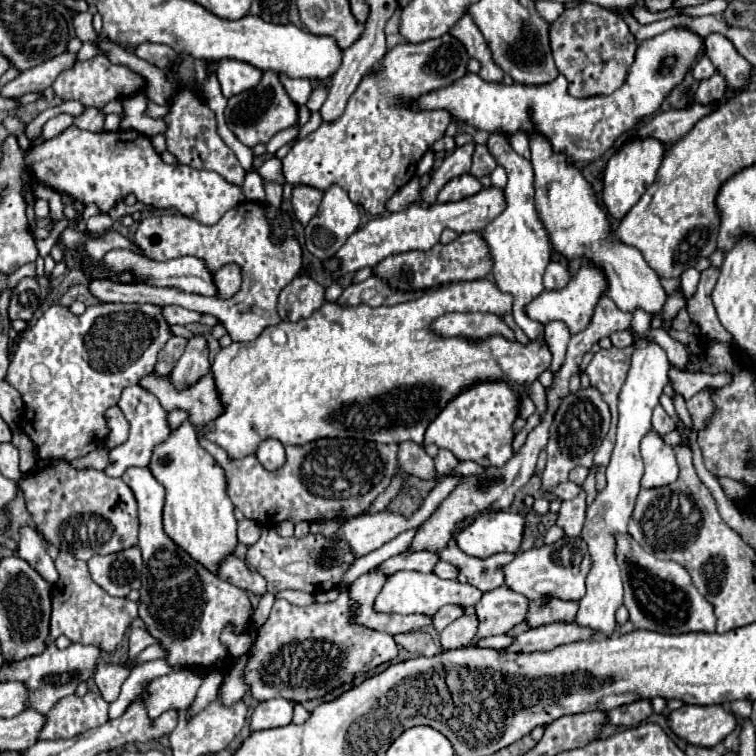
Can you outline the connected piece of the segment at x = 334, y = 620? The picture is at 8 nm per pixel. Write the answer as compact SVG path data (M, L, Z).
M342 592L338 600L328 604L294 606L288 600L276 600L264 626L250 648L246 680L256 700L284 698L292 702L308 702L328 692L352 684L356 676L374 670L380 664L394 662L398 646L386 632L376 632L348 622L352 600Z

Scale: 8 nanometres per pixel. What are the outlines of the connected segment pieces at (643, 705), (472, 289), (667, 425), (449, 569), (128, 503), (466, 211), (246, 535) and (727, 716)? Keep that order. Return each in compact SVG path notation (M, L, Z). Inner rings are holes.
M632 702L630 706L620 706L618 710L606 712L606 720L616 726L636 726L652 714L650 702Z
M482 278L482 280L474 280L474 282L452 282L452 284L444 284L444 286L438 286L438 288L430 288L420 298L414 298L410 302L402 302L402 304L396 304L396 306L372 308L368 304L340 306L338 302L326 302L306 320L280 322L278 326L269 326L260 334L260 338L256 338L254 342L234 342L230 346L222 348L216 354L214 362L212 362L210 372L214 374L214 386L216 386L220 402L222 402L222 414L218 418L214 418L212 422L208 422L202 428L202 434L210 442L214 442L220 448L224 448L228 458L244 458L244 456L256 454L260 442L264 442L268 438L280 440L284 446L302 446L302 444L314 442L318 438L358 438L358 440L372 440L372 442L380 442L380 444L402 444L402 442L410 440L410 442L416 442L418 446L422 446L426 426L444 410L446 402L452 402L458 394L462 394L462 390L468 390L474 382L488 382L488 380L500 382L500 380L504 380L514 390L516 398L524 398L528 386L538 378L538 368L540 368L540 374L542 374L550 366L552 354L550 354L550 348L546 346L544 336L538 336L536 340L530 340L528 344L520 344L518 340L508 340L508 338L502 338L502 336L490 336L490 338L482 338L482 340L468 340L468 338L462 338L462 336L458 336L458 338L442 338L440 334L434 334L432 332L432 322L436 318L440 318L442 314L448 314L448 312L482 312L482 314L488 312L488 314L496 314L496 316L502 318L504 314L512 312L512 296L500 292L492 280ZM350 404L362 404L364 408L370 406L370 410L346 410ZM344 410L346 410L346 418L332 418L334 414L344 412Z
M656 406L654 416L652 416L652 426L654 426L654 430L656 430L658 434L666 434L666 432L672 432L672 430L676 428L674 422L670 420L670 416L664 412L662 406Z
M438 562L434 568L434 574L438 574L440 578L448 578L448 580L456 580L458 578L458 568L450 562Z
M38 460L20 480L28 510L44 534L58 550L72 552L78 560L90 560L94 554L112 554L138 544L138 506L132 490L120 478L108 478L98 470L74 470L66 460Z
M484 188L478 194L458 200L458 202L446 202L446 204L434 202L428 208L410 204L408 208L404 208L400 212L374 218L364 228L358 228L346 240L346 244L336 252L336 258L342 262L342 268L340 268L340 272L334 274L334 278L348 274L348 272L356 272L366 266L372 268L380 260L384 260L392 254L400 254L400 252L408 252L408 250L424 250L426 252L440 240L440 234L444 228L450 228L458 234L480 232L486 224L490 224L504 210L504 206L506 206L506 202L502 198L502 190Z
M242 520L238 522L238 540L246 546L252 546L256 544L260 538L260 526L254 522L254 520Z
M684 704L674 710L668 718L668 724L676 736L694 744L694 746L716 746L720 744L734 728L736 716L724 706L694 706Z

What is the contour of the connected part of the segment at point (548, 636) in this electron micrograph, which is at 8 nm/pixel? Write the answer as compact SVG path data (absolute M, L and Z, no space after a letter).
M556 622L548 626L540 626L534 630L526 630L518 636L514 636L512 644L504 648L506 652L520 652L520 654L530 654L530 652L548 652L556 646L570 644L576 640L590 640L594 632L590 628L580 628L576 622Z

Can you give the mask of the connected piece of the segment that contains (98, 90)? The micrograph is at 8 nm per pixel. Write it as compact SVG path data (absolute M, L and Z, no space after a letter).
M98 54L92 60L86 62L76 62L70 70L64 70L52 84L52 90L56 92L56 96L60 96L62 100L78 100L84 106L94 106L94 108L102 108L104 104L108 104L110 100L122 100L128 98L136 92L140 92L144 88L144 78L124 66L114 66L108 62L106 56Z

